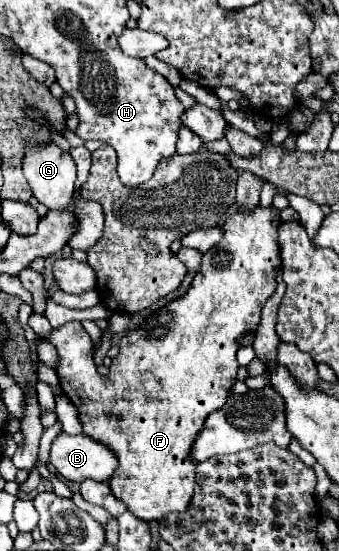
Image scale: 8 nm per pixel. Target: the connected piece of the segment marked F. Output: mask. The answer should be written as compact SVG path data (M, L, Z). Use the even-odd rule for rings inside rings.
M256 207L252 213L240 213L236 211L234 215L230 215L224 223L224 237L218 245L214 245L210 251L204 253L202 257L202 265L200 269L196 271L194 279L192 279L192 285L190 289L170 301L168 305L160 307L158 311L154 311L150 317L144 319L142 325L130 329L122 341L120 341L120 353L114 357L112 365L110 365L110 373L108 375L100 375L96 371L96 365L93 361L93 343L86 333L82 323L80 321L74 321L74 323L66 323L64 327L60 329L52 329L50 335L46 337L46 341L50 341L50 345L56 347L56 353L58 353L58 369L56 369L56 375L60 379L60 387L62 391L70 397L70 401L78 407L78 413L80 413L80 421L82 421L82 427L84 427L84 433L94 437L96 441L102 441L118 455L118 469L114 471L112 479L110 479L110 487L112 487L112 493L128 505L128 511L134 513L136 517L140 519L146 519L146 521L152 521L152 519L162 519L166 513L170 511L184 511L190 503L190 497L192 497L192 491L194 491L194 477L196 477L196 465L194 461L190 461L190 445L194 445L194 437L198 437L198 433L202 431L202 425L206 421L206 417L214 411L214 409L222 409L222 405L226 405L228 401L228 395L234 387L234 383L238 381L236 379L236 373L238 373L238 361L236 361L236 351L240 349L240 341L248 335L248 333L254 333L254 329L258 327L260 323L260 311L262 311L262 305L266 303L266 299L274 293L276 289L276 267L280 265L280 249L278 249L278 229L280 221L278 221L278 213L274 213L274 209L270 207Z

